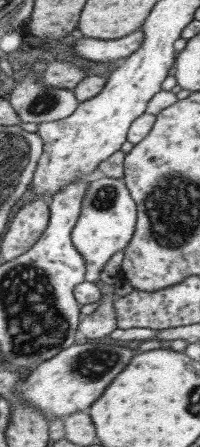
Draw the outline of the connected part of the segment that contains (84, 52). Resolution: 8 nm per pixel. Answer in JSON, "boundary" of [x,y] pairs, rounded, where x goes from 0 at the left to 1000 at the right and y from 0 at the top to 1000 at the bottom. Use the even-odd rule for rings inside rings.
{"boundary":[[[690,63],[670,74],[640,76],[600,87],[500,89],[415,83],[370,92],[370,116],[390,130],[440,139],[510,141],[630,132],[660,114],[680,112],[710,96],[710,67]]]}

